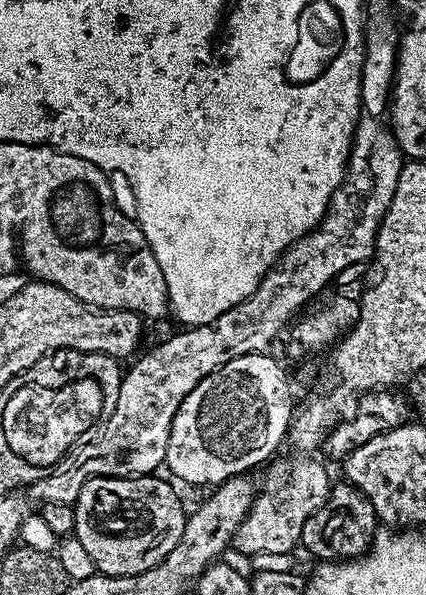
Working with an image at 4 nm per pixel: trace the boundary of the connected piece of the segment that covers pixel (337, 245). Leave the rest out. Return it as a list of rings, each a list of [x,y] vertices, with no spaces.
[[[373,34],[373,55],[365,56],[365,64],[361,68],[361,109],[364,116],[357,122],[353,145],[349,147],[345,181],[331,196],[329,208],[321,217],[320,224],[281,255],[277,265],[266,274],[250,298],[237,302],[235,308],[223,312],[207,324],[178,329],[178,334],[151,347],[147,354],[142,353],[135,360],[138,361],[126,369],[116,408],[102,426],[101,435],[94,437],[91,445],[83,448],[66,472],[56,473],[30,485],[37,494],[45,494],[45,503],[74,505],[83,484],[91,478],[138,477],[160,471],[157,469],[162,469],[165,460],[171,420],[175,420],[175,412],[179,412],[179,404],[191,388],[239,356],[268,351],[269,345],[280,336],[281,329],[283,334],[294,321],[300,306],[308,307],[336,274],[343,273],[348,266],[359,265],[368,254],[370,257],[381,219],[389,211],[397,191],[403,165],[397,137],[393,135],[390,123],[381,119],[384,114],[386,117],[391,106],[397,52],[395,34]]]

